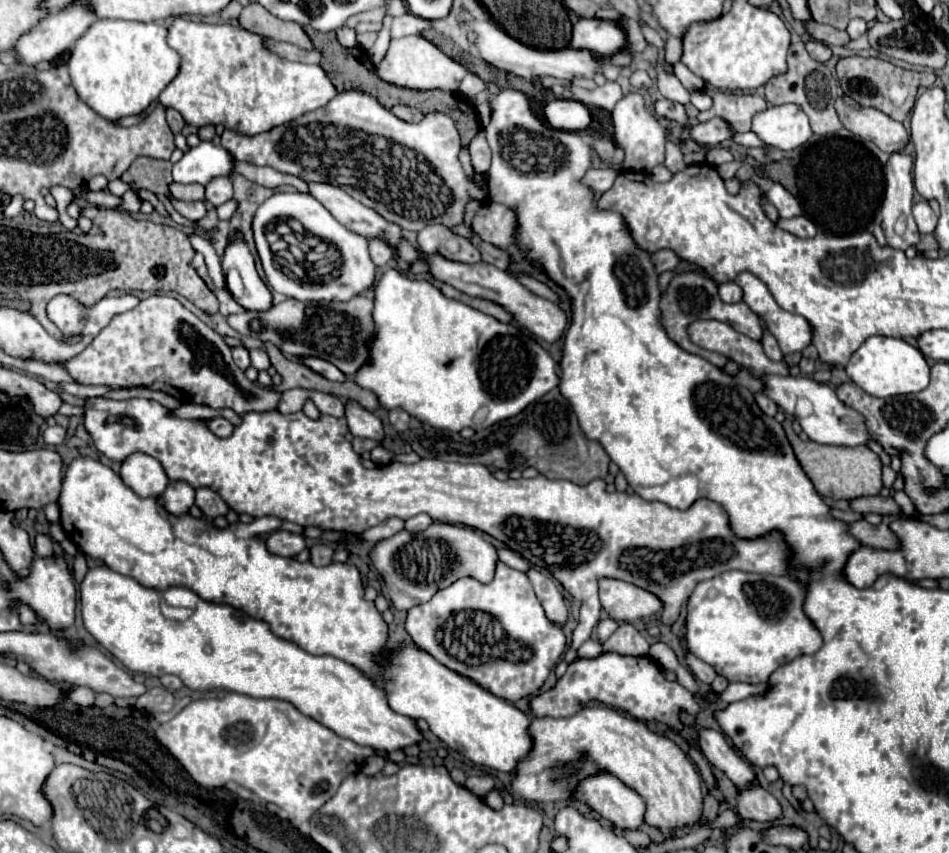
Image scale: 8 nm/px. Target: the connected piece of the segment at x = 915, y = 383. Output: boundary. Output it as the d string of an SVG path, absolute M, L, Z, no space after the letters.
M870 336L850 358L846 366L846 374L854 384L858 384L866 394L888 398L896 394L920 392L930 382L930 368L922 352L902 338L886 338L886 336Z

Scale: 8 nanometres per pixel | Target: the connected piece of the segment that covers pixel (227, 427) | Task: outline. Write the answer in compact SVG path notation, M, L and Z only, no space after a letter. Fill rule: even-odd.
M214 418L214 420L208 420L208 428L216 434L216 436L220 436L220 438L226 438L226 436L230 436L232 434L232 424L228 422L228 420L224 420L224 418Z

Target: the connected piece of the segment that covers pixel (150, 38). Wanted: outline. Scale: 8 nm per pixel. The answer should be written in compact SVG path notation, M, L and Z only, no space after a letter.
M96 20L76 42L68 68L78 96L102 118L120 120L154 104L180 68L180 56L168 46L168 28L160 22Z

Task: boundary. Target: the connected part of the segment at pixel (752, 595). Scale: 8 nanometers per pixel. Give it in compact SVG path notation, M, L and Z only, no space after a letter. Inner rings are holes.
M730 570L724 572L722 576L704 580L694 588L686 606L688 650L706 664L710 664L716 670L716 674L728 678L730 682L762 684L778 666L794 660L796 656L814 654L822 646L822 636L814 628L814 624L806 618L802 602L804 602L804 586L790 576L768 576L768 574Z

